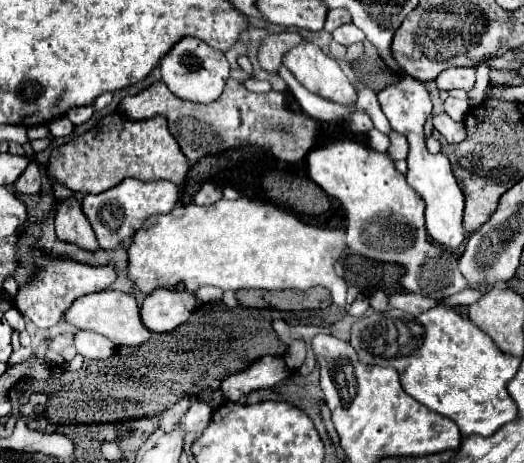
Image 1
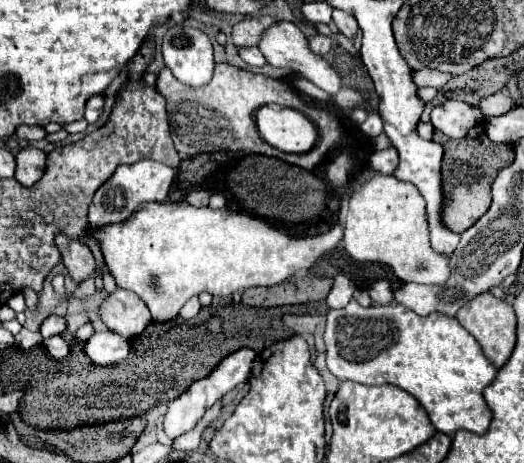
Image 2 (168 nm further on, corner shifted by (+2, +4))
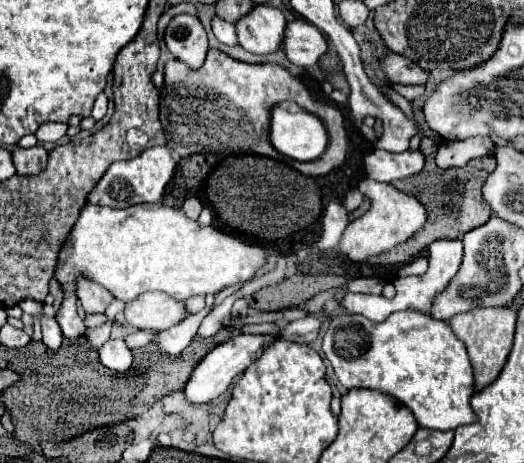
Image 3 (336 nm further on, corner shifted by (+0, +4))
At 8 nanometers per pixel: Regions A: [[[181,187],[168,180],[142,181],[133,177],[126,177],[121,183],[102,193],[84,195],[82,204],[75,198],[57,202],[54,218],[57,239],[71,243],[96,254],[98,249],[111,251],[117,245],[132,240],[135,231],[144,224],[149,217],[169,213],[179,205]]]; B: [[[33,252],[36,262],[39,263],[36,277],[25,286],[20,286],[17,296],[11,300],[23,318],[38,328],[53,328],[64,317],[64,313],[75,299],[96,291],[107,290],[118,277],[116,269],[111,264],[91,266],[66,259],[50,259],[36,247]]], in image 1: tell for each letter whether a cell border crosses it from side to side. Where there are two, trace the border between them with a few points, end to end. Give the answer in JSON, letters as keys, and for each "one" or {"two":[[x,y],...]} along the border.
{"A":{"two":[[82,204],[81,210],[94,232],[99,247]]},"B":"one"}

